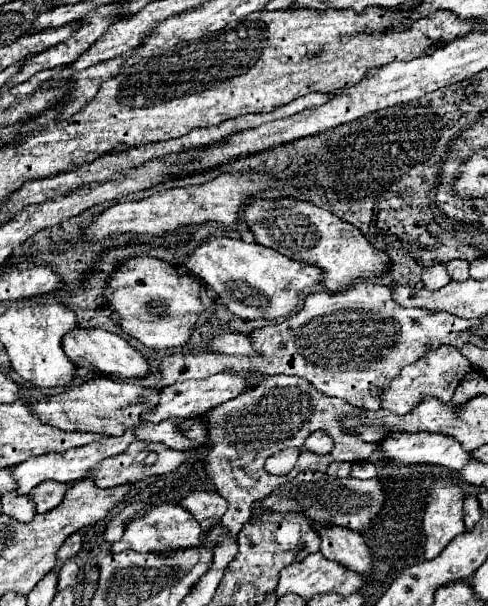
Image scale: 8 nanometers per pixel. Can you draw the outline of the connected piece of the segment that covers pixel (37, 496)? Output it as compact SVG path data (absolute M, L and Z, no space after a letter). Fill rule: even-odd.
M45 480L39 486L35 486L29 496L33 498L33 502L37 506L37 512L43 514L43 512L49 512L51 508L61 504L61 500L65 496L65 490L67 490L67 484Z

